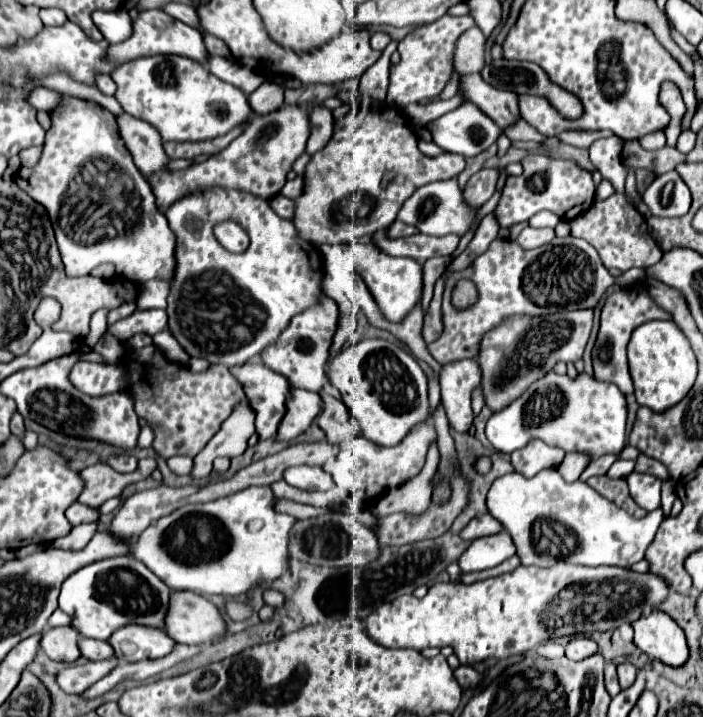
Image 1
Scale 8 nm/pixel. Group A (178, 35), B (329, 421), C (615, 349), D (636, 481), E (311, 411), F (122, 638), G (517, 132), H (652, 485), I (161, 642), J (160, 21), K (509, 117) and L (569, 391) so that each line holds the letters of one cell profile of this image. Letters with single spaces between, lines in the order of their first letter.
A J
B
C
D H
E
F I
G
K
L

